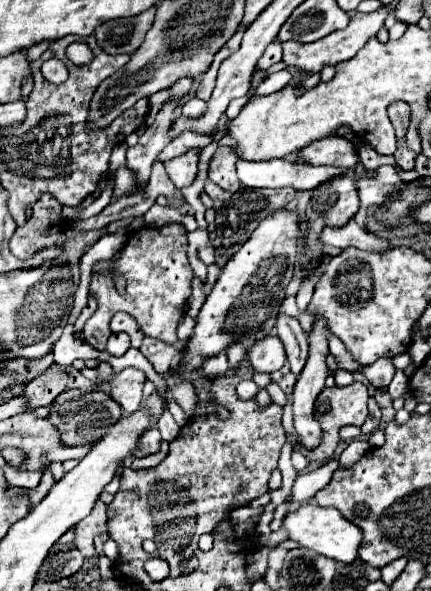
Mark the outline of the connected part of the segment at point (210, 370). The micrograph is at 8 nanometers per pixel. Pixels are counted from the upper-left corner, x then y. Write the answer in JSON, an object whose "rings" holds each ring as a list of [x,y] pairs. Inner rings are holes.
{"rings":[[[221,352],[221,356],[215,356],[213,360],[209,360],[209,364],[205,364],[205,368],[201,368],[201,374],[205,376],[205,378],[209,378],[209,380],[215,380],[215,378],[219,378],[221,374],[225,374],[227,372],[227,354],[225,352]]]}

